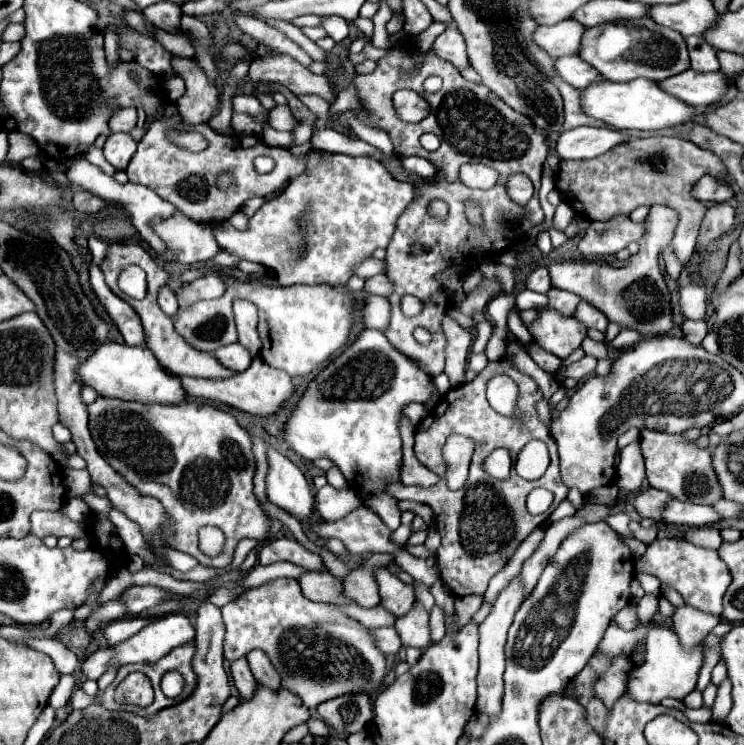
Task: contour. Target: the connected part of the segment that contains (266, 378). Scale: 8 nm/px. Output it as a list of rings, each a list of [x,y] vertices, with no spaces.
[[[260,356],[254,358],[254,362],[250,364],[248,370],[244,370],[242,374],[236,374],[228,380],[200,380],[200,378],[184,376],[182,384],[184,384],[184,390],[194,398],[222,402],[230,408],[236,408],[240,412],[246,412],[246,414],[252,414],[258,418],[270,418],[274,414],[278,414],[282,404],[294,394],[292,378],[286,372],[268,366]]]

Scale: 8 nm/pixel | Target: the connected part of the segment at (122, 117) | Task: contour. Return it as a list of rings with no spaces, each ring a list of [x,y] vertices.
[[[122,108],[118,112],[114,112],[114,116],[110,118],[110,130],[112,132],[130,132],[136,126],[138,114],[136,108]]]

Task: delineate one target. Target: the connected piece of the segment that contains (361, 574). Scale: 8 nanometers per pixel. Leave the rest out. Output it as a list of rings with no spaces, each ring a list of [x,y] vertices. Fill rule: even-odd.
[[[372,554],[344,578],[344,594],[352,598],[358,606],[364,608],[378,606],[380,596],[374,572],[376,568],[388,568],[392,562],[394,562],[392,554]]]

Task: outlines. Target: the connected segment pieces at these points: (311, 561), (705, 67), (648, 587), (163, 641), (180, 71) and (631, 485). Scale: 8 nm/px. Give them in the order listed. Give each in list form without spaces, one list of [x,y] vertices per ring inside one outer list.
[[[286,536],[282,538],[276,538],[276,540],[268,540],[260,552],[258,552],[258,558],[262,558],[260,562],[266,566],[266,564],[274,564],[278,560],[286,560],[286,562],[294,562],[298,566],[304,566],[308,570],[324,570],[322,568],[322,560],[318,554],[312,554],[308,552],[302,544],[298,544],[296,540],[288,540]]]
[[[688,36],[686,44],[688,44],[692,68],[696,72],[720,70],[720,62],[716,58],[716,48],[712,48],[702,36]]]
[[[636,574],[636,578],[642,582],[642,588],[652,594],[652,592],[660,592],[660,580],[656,576],[650,574]]]
[[[166,614],[162,618],[158,618],[156,622],[148,624],[142,632],[138,632],[136,636],[124,640],[124,644],[118,644],[114,648],[104,648],[104,650],[96,650],[94,654],[90,654],[84,664],[82,664],[82,676],[88,678],[88,680],[98,680],[110,664],[132,664],[132,662],[156,662],[160,660],[162,656],[166,656],[172,648],[180,646],[180,644],[186,644],[188,640],[194,638],[194,626],[190,622],[190,618],[186,614]]]
[[[172,58],[172,68],[186,82],[186,94],[176,102],[186,124],[208,122],[218,110],[218,88],[206,78],[194,58]]]
[[[632,442],[624,450],[620,450],[616,484],[620,488],[624,488],[624,492],[630,494],[630,492],[636,492],[638,488],[642,488],[644,480],[646,480],[646,472],[644,472],[644,458],[640,452],[640,444]]]

